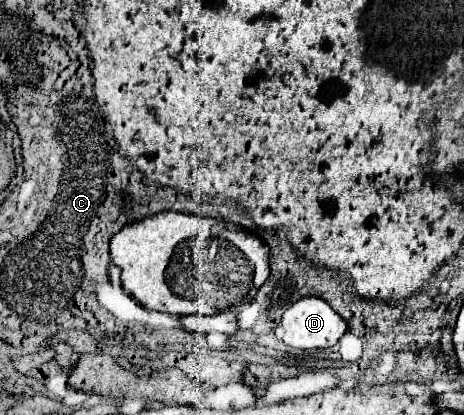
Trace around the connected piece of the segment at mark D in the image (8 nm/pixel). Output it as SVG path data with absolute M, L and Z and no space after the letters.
M303 297L283 313L283 341L295 349L325 349L333 347L347 331L347 321L337 315L321 297Z

